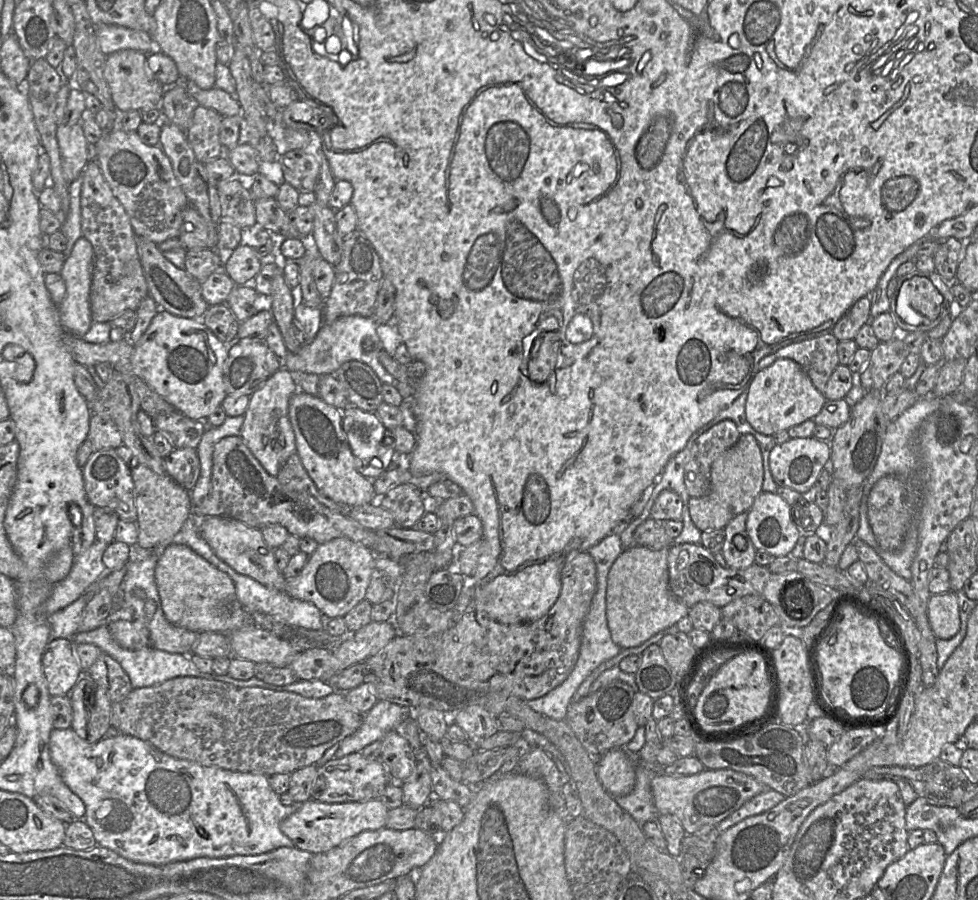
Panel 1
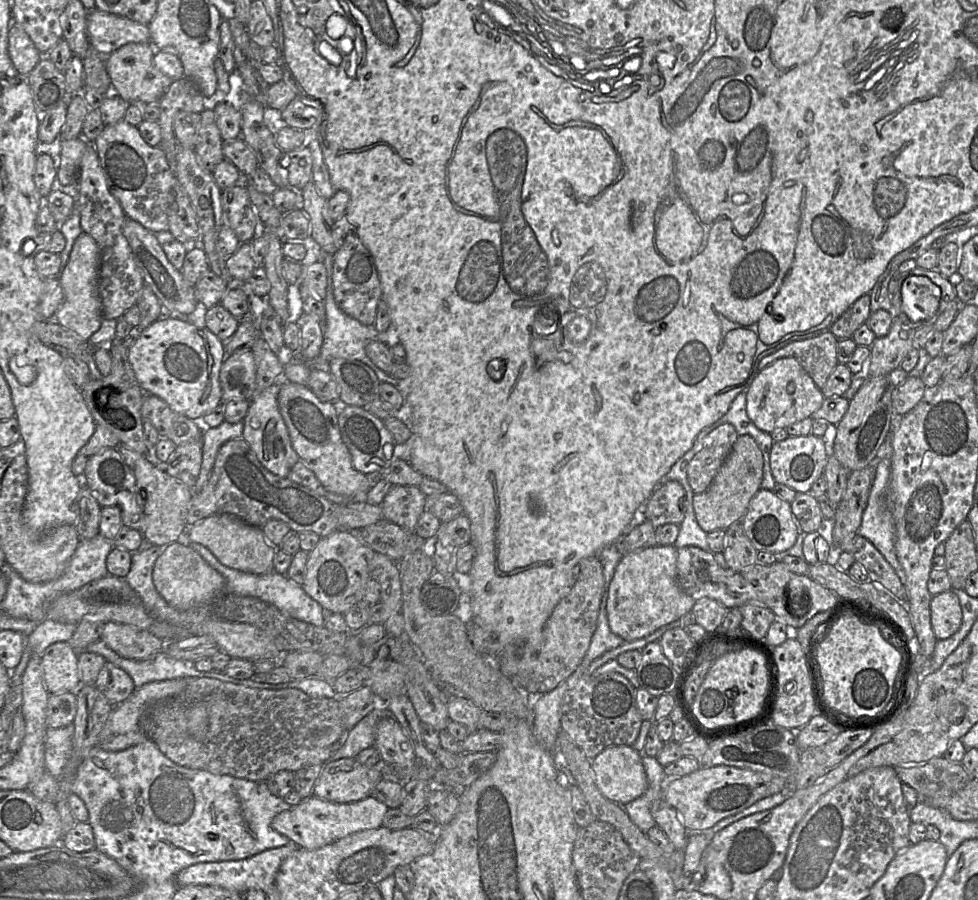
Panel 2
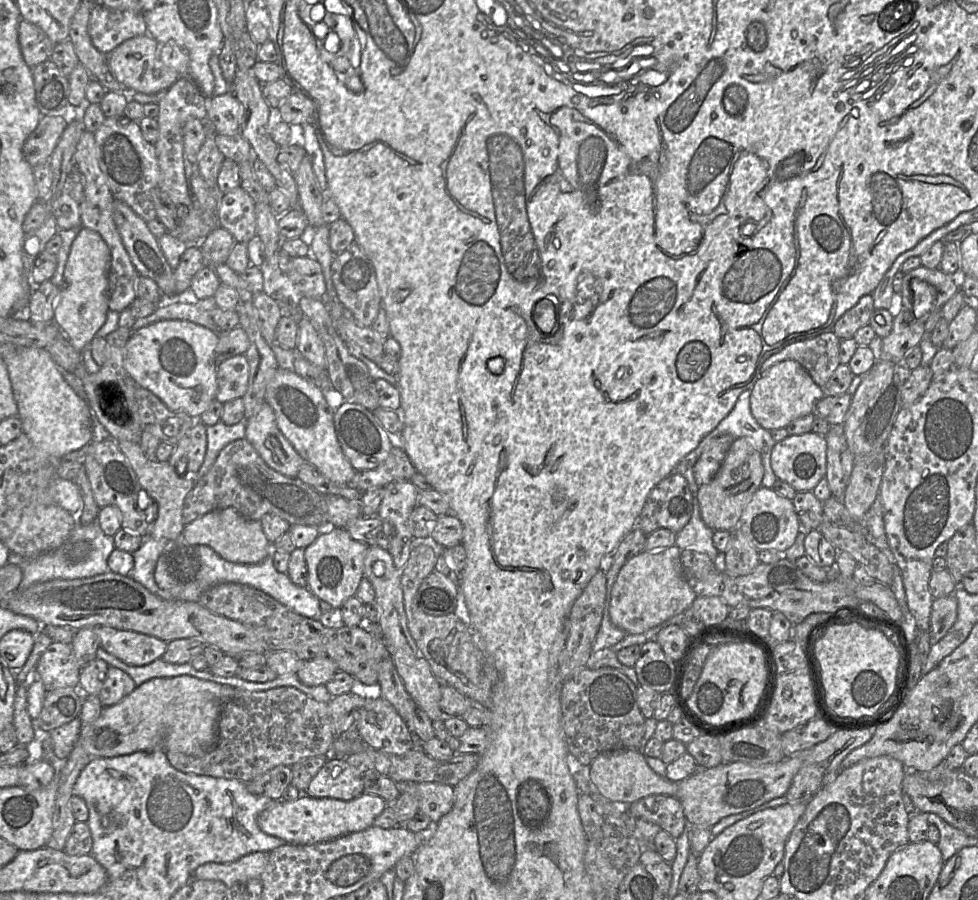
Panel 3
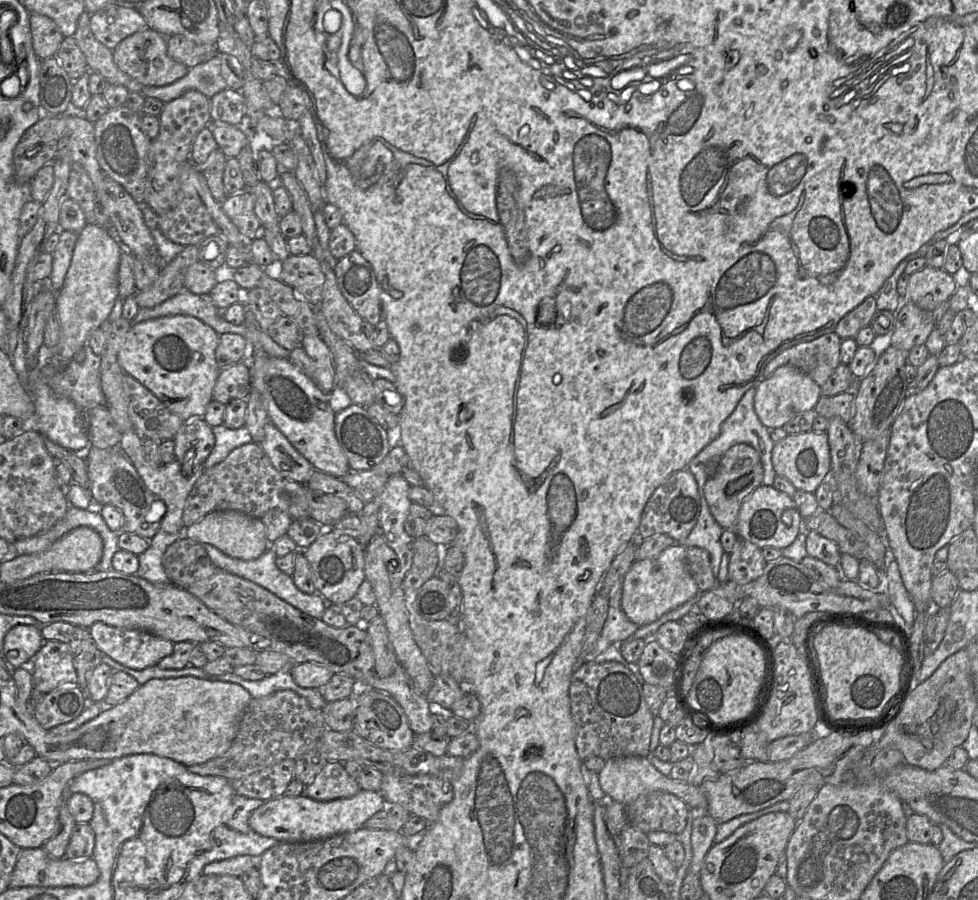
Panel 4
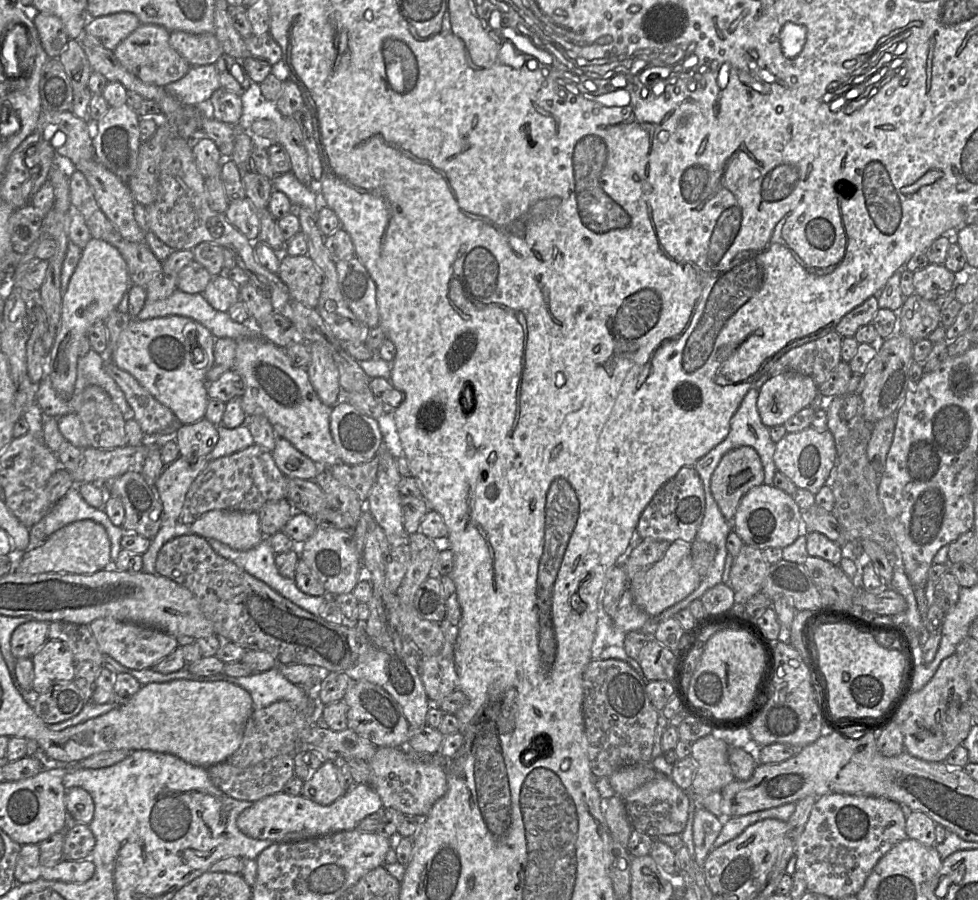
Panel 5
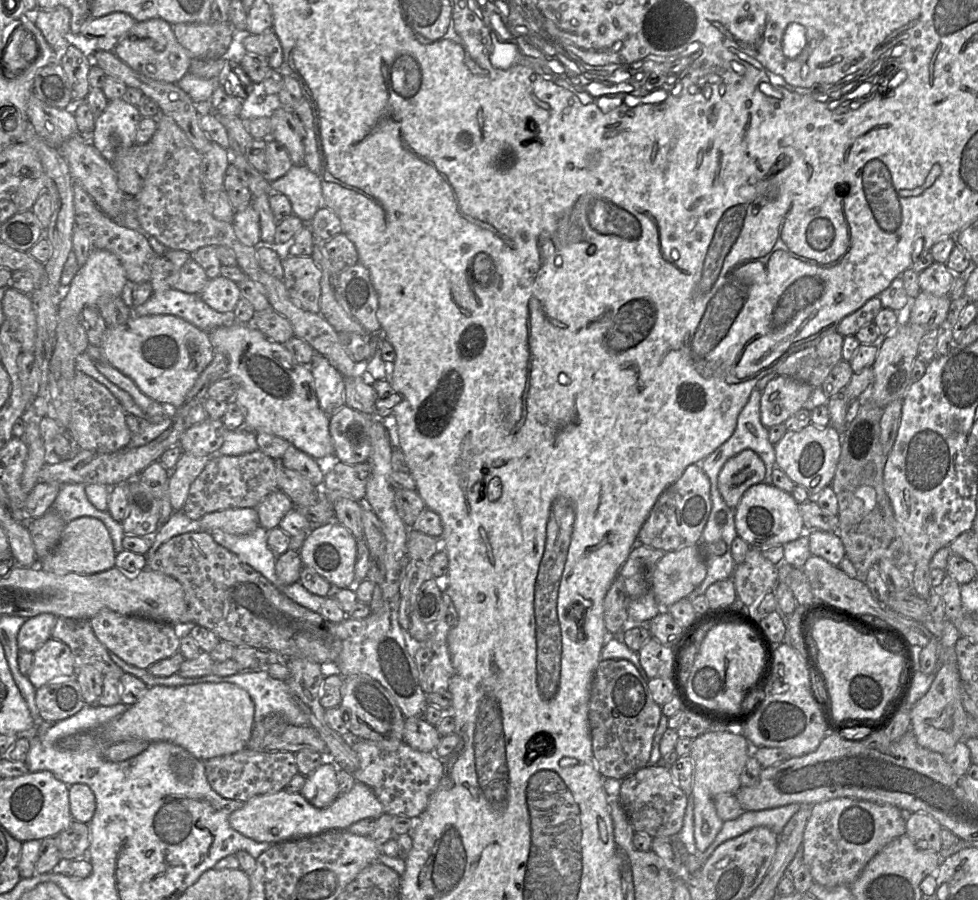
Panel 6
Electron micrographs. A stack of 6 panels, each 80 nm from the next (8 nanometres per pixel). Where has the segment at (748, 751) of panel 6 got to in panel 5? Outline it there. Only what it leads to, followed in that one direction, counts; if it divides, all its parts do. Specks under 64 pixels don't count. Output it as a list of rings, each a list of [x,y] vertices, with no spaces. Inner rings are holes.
[[[712,734],[704,736],[692,743],[691,755],[696,764],[696,772],[692,786],[687,792],[689,795],[708,795],[715,791],[721,791],[723,787],[735,780],[728,762],[728,744],[715,738]],[[703,807],[696,809],[693,821],[693,842],[694,860],[699,866],[704,865],[715,839],[722,830],[723,822],[724,820],[720,820]]]

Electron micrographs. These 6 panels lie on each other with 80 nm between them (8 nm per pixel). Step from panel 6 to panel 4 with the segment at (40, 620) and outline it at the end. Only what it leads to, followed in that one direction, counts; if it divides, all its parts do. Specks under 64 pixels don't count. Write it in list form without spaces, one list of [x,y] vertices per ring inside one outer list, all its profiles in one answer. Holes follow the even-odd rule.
[[[17,625],[4,638],[4,657],[16,669],[29,666],[44,641],[40,626]]]

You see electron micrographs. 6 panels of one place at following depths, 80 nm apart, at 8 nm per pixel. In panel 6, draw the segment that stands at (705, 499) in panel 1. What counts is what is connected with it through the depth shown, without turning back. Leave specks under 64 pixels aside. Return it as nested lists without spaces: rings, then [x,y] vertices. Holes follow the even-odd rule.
[[[743,450],[723,465],[718,475],[718,490],[730,508],[736,508],[745,491],[763,482],[765,465],[753,450]]]

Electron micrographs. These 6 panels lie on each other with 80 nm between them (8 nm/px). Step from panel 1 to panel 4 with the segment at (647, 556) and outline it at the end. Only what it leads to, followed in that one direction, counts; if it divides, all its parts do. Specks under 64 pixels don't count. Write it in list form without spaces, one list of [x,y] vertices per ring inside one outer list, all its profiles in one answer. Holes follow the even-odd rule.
[[[674,543],[658,556],[632,563],[623,580],[621,607],[627,617],[639,627],[658,620],[699,592],[686,563],[686,549],[684,545]]]

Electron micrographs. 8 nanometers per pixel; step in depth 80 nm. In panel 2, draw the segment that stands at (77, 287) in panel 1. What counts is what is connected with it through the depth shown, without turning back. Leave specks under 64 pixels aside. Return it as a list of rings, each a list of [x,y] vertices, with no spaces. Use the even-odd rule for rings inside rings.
[[[82,233],[75,241],[68,263],[60,271],[59,280],[63,289],[63,301],[55,313],[54,320],[62,327],[75,333],[88,342],[103,320],[102,304],[98,288],[98,269],[100,249],[96,241],[88,234]]]

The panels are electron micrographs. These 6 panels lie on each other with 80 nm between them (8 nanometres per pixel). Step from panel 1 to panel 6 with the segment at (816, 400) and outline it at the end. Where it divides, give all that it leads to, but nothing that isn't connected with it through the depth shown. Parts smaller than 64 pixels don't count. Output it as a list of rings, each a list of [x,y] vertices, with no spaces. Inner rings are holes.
[[[778,376],[769,381],[760,399],[760,420],[766,427],[784,423],[803,408],[813,387],[789,377]]]

